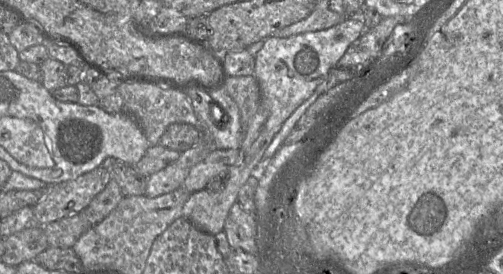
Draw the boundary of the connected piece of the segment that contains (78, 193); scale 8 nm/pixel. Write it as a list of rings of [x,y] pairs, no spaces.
[[[100,166],[74,180],[48,186],[33,207],[32,224],[45,226],[81,212],[104,190],[110,178],[110,172]]]

